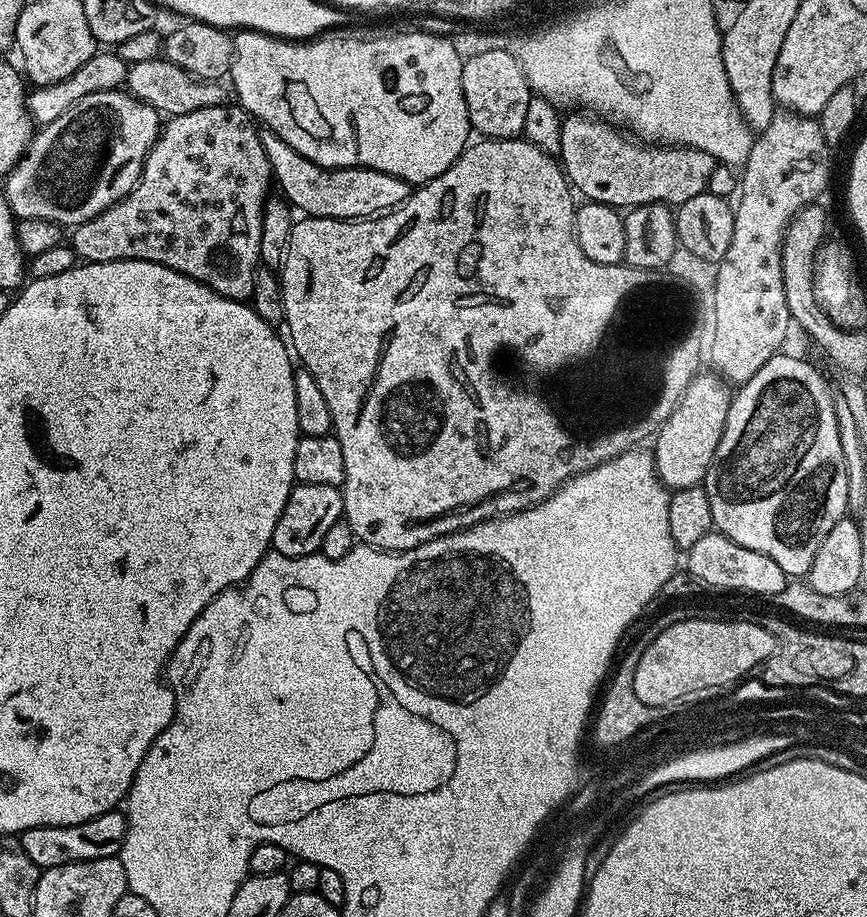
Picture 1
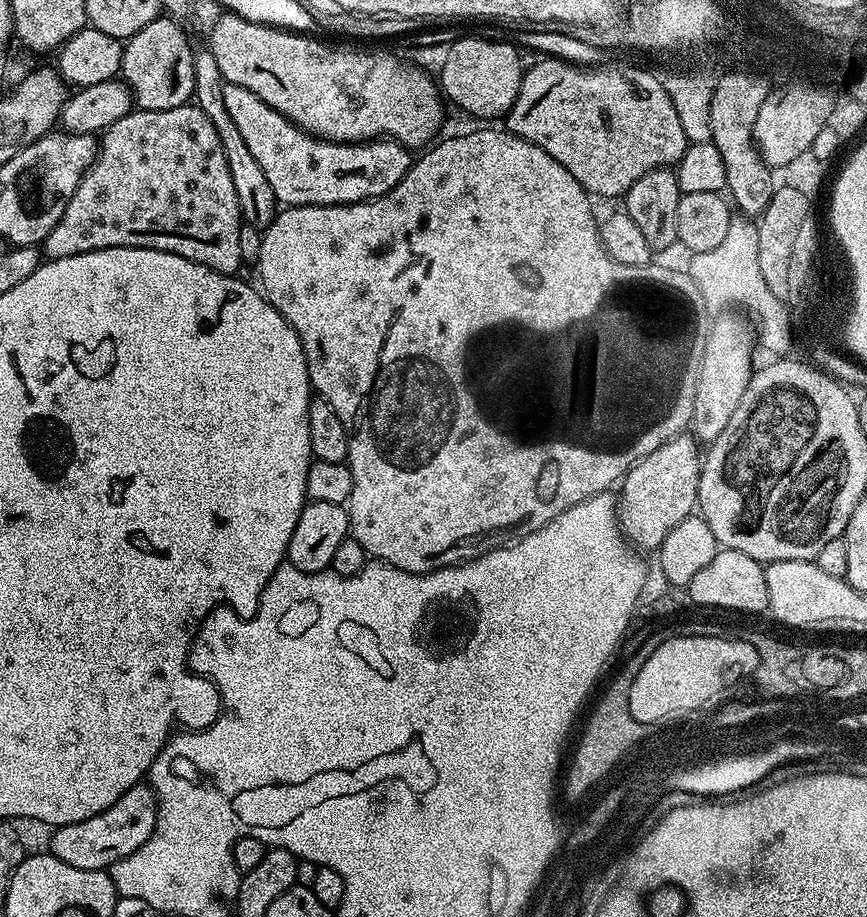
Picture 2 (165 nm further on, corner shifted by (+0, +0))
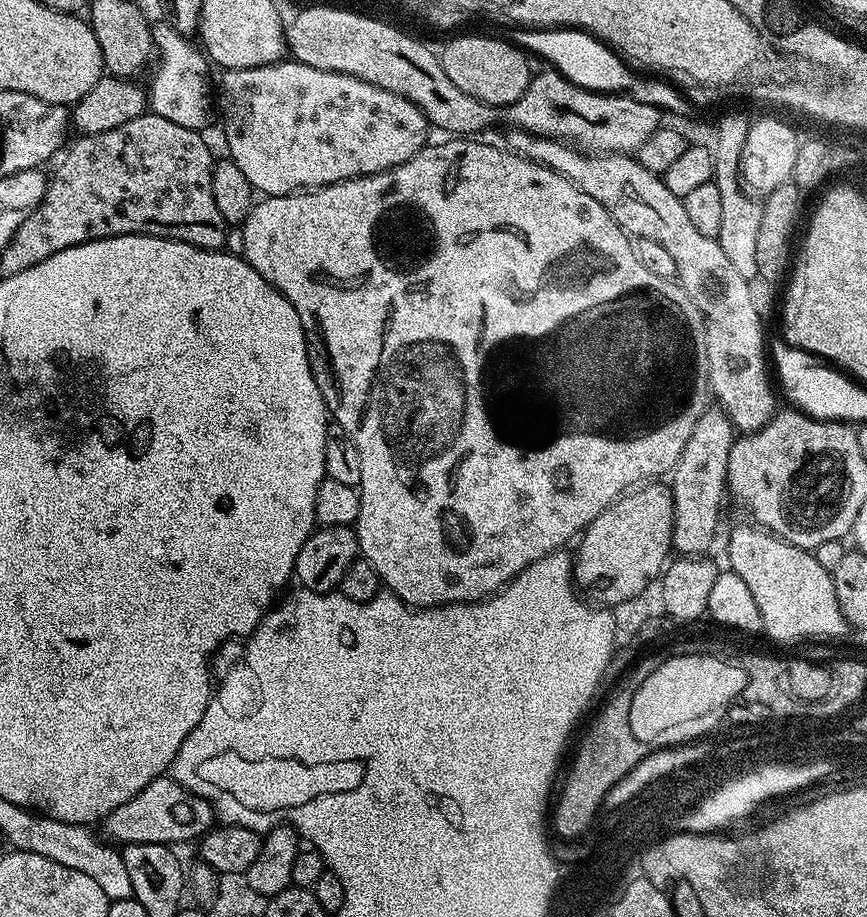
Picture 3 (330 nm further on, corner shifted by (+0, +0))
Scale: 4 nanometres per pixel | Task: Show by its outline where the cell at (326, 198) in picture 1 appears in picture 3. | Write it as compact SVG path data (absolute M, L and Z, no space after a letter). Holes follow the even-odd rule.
M288 58L283 62L258 66L257 68L230 68L219 74L221 76L220 90L218 86L218 120L220 124L224 123L224 140L228 143L227 155L237 164L238 169L246 174L252 189L264 196L289 196L291 192L325 188L343 180L353 180L359 176L385 172L410 158L414 158L414 154L418 154L429 139L429 137L427 138L428 132L430 133L428 119L424 117L418 106L414 106L414 102L402 98L397 92L382 90L376 84L360 80L357 76L351 76L345 72L314 70L314 66L297 64L295 60Z

